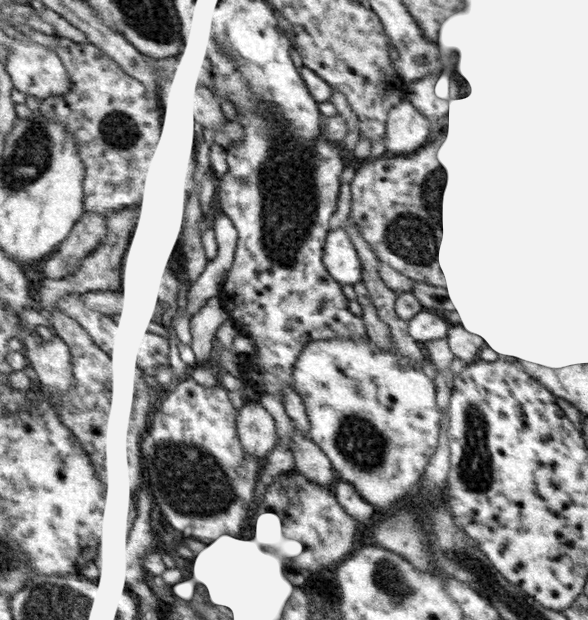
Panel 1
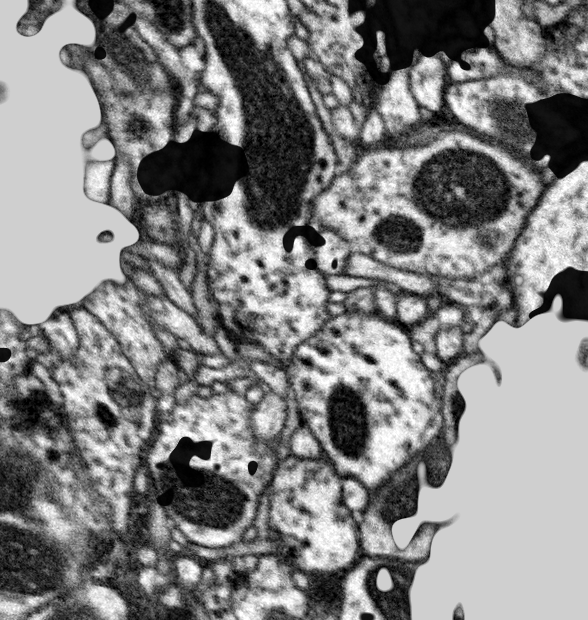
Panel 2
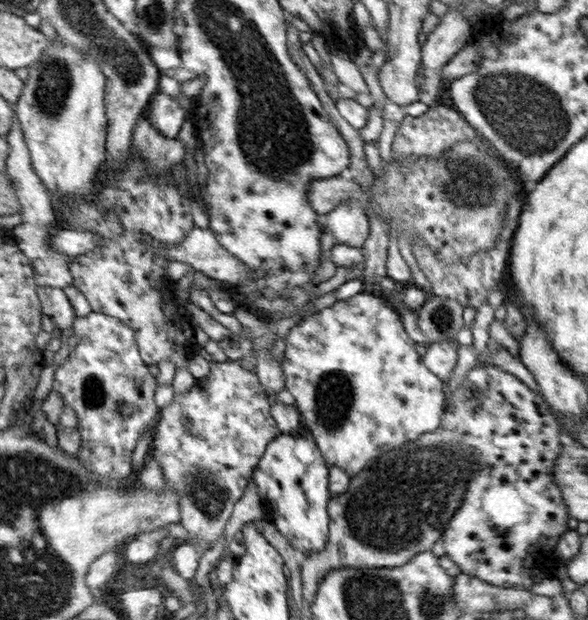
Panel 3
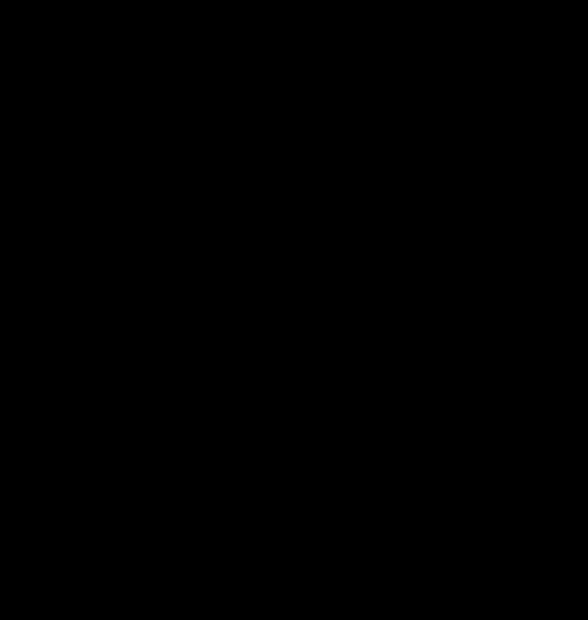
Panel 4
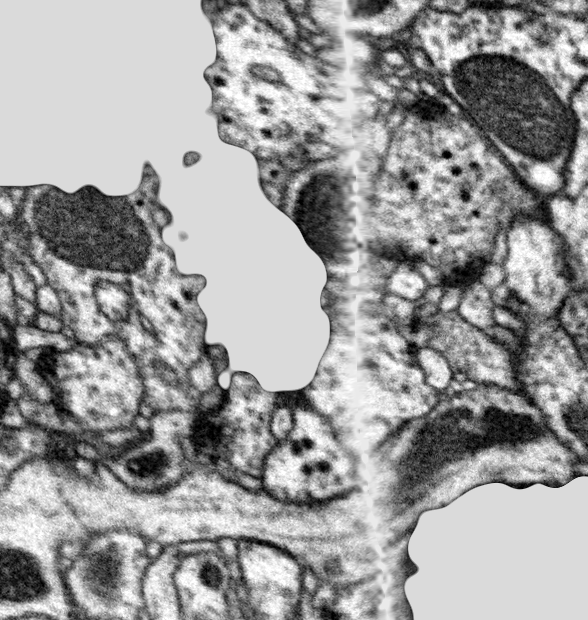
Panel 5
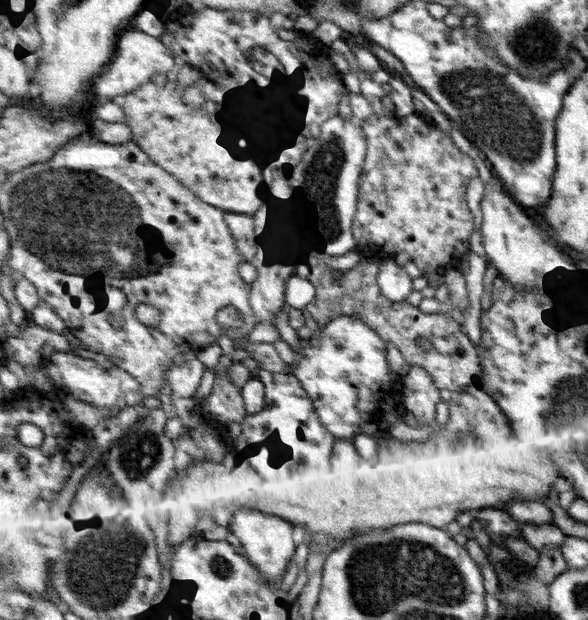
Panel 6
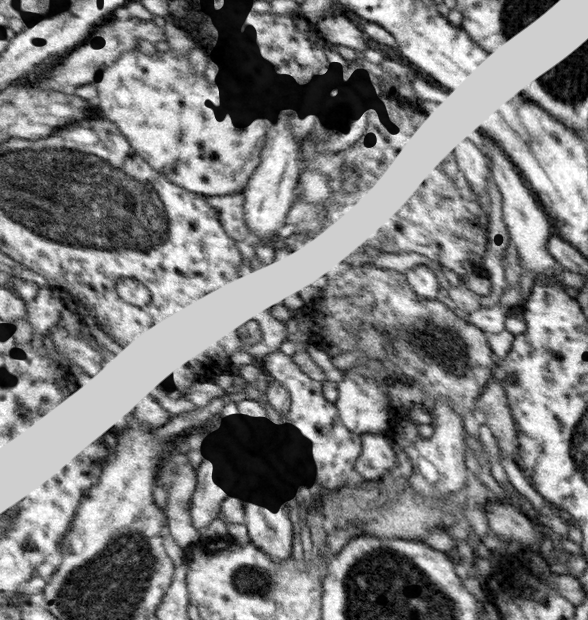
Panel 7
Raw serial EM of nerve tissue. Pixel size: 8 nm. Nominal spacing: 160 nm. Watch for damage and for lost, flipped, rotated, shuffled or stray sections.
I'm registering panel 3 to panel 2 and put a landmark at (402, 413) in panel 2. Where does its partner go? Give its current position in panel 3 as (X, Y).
(390, 419)

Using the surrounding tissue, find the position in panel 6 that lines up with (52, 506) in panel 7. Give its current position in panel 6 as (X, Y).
(28, 487)

